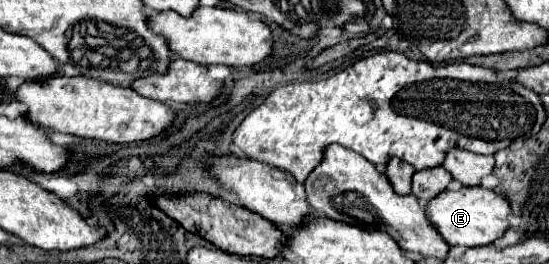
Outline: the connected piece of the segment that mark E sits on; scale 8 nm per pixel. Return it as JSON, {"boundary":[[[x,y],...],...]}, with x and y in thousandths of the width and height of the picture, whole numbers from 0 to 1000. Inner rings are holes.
{"boundary":[[[820,705],[816,720],[805,720],[798,742],[776,765],[776,803],[780,803],[780,833],[794,856],[798,886],[816,924],[860,939],[860,932],[885,932],[922,879],[925,864],[922,818],[929,788],[918,735],[903,720],[885,720],[878,705],[867,705],[867,712]]]}

